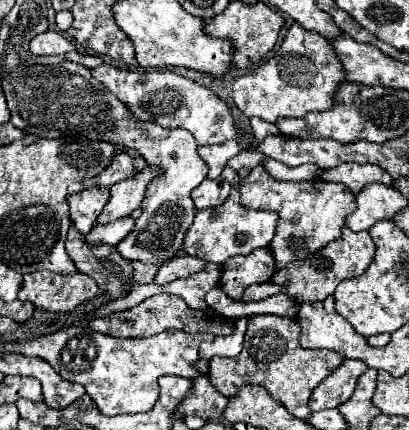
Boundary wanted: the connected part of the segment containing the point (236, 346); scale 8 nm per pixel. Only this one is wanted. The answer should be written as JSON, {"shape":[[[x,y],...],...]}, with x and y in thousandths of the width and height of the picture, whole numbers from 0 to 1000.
{"shape":[[[604,735],[584,740],[584,744],[575,744],[570,772],[560,781],[531,781],[521,795],[496,795],[487,828],[496,837],[516,837],[521,828],[560,828],[560,833],[579,828],[594,809],[594,781],[604,767],[604,749],[609,749]]]}

